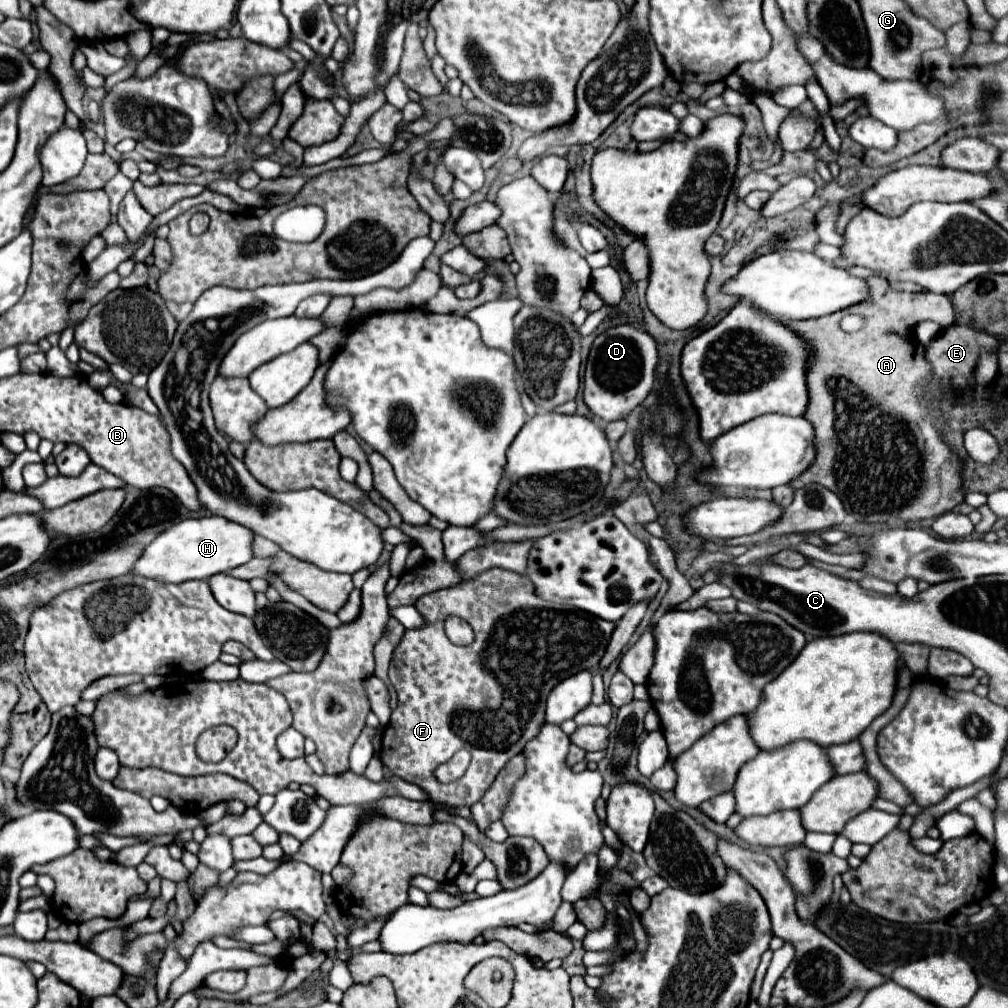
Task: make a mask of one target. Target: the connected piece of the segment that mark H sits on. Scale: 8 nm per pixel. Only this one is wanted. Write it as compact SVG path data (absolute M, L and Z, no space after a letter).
M223 516L187 518L163 530L149 542L133 566L133 574L151 578L163 584L181 584L187 580L203 580L217 572L231 570L251 560L253 532Z

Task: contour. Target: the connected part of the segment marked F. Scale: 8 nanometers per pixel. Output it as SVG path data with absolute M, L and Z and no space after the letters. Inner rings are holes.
M493 568L493 570L487 570L471 580L465 580L465 582L459 582L457 586L451 586L451 588L443 588L443 590L437 590L435 594L425 594L421 596L417 602L415 602L415 608L421 610L423 618L425 618L425 626L423 628L417 628L417 630L407 630L399 642L399 646L395 648L393 652L393 658L391 658L391 666L389 666L389 680L391 684L395 686L397 690L397 696L399 696L399 704L397 708L393 710L391 714L391 720L389 720L389 726L383 730L383 738L381 738L381 762L395 774L399 776L401 780L405 782L411 782L411 784L417 784L425 790L429 790L429 794L433 794L433 798L437 798L437 802L445 802L445 804L451 804L451 806L473 806L475 802L481 800L481 796L489 790L489 786L493 784L493 780L497 778L497 774L501 772L501 768L515 756L519 754L525 744L529 740L533 740L541 726L545 724L545 698L547 694L553 690L553 686L557 686L561 680L565 680L567 676L573 676L581 670L593 670L599 666L605 650L607 650L607 644L609 644L609 638L611 638L611 632L615 628L613 622L607 622L603 618L597 618L589 612L583 612L583 610L577 610L577 608L557 608L555 604L543 600L537 596L535 592L535 586L533 582L527 578L527 576L519 576L519 574L513 574L513 572L505 572L501 568ZM449 616L457 616L461 620L465 620L473 632L475 632L475 642L471 646L455 646L447 634L445 634L445 618ZM457 750L469 750L471 752L471 764L469 764L469 770L457 780L457 782L451 782L451 784L441 784L439 780L435 780L435 768L443 762L447 762Z

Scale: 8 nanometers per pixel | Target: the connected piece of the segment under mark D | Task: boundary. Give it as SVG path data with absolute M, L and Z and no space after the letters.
M617 326L599 334L591 346L583 402L587 408L599 416L603 422L613 422L627 418L633 408L637 408L653 388L653 372L657 366L655 340L633 326Z

